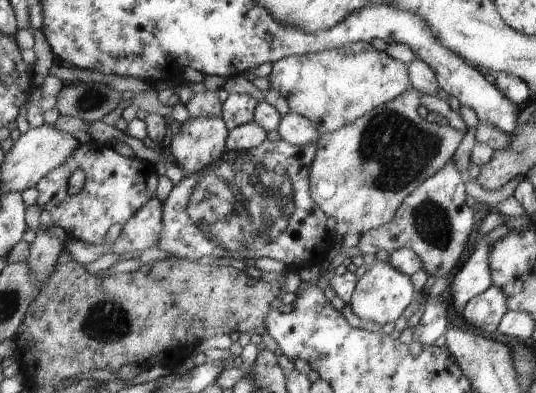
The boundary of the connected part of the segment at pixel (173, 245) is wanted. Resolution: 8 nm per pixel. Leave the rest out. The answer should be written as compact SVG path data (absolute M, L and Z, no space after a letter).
M282 138L276 142L266 140L261 146L251 148L249 152L235 152L225 154L223 158L214 165L208 166L201 175L195 173L190 177L183 178L175 185L169 196L164 201L164 231L162 232L161 248L164 251L170 252L171 256L179 257L180 259L189 259L197 261L199 258L210 256L211 258L235 258L242 259L243 257L260 257L266 256L280 260L285 264L287 269L292 269L295 272L307 268L307 266L320 264L329 258L329 252L335 246L334 231L327 230L327 213L313 200L311 196L310 183L310 166L313 164L315 155L319 151L319 144L313 143L309 146L301 146L291 144L289 141Z

